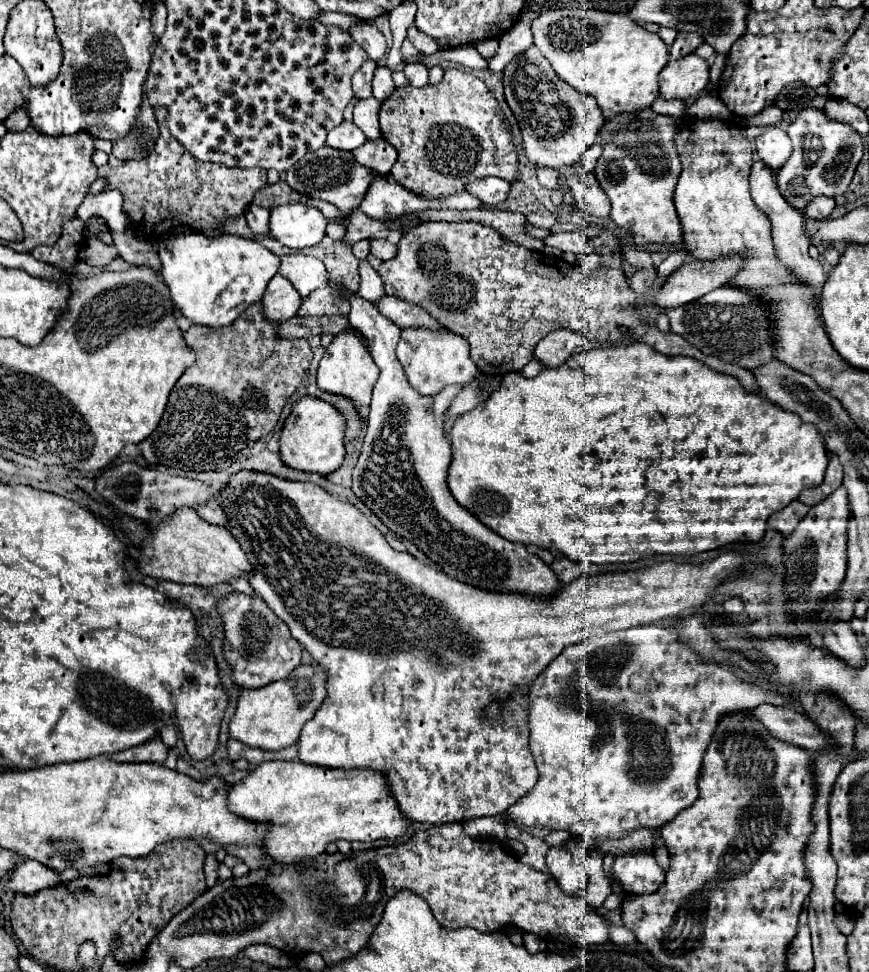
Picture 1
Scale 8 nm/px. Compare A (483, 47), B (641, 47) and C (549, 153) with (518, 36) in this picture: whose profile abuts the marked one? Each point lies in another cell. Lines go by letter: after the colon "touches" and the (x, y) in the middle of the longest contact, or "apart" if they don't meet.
A: touches (495, 52)
B: touches (531, 26)
C: touches (517, 57)

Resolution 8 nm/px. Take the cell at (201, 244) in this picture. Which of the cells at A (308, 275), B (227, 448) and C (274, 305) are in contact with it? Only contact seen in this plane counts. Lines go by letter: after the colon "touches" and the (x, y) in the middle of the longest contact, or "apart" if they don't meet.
A: touches (278, 265)
B: touches (231, 322)
C: touches (266, 287)

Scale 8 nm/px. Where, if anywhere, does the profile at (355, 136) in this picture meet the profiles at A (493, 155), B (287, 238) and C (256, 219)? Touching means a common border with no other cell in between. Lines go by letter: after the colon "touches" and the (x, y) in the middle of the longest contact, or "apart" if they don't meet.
A: apart
B: apart
C: apart

